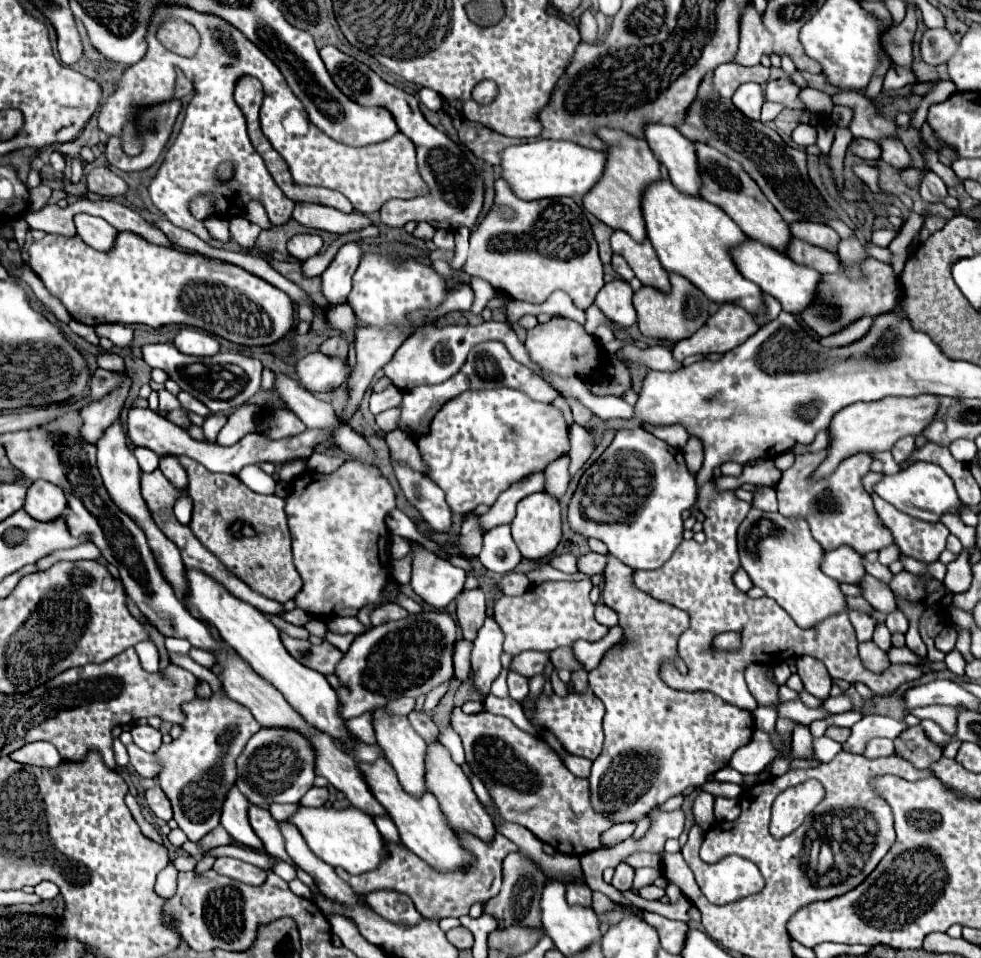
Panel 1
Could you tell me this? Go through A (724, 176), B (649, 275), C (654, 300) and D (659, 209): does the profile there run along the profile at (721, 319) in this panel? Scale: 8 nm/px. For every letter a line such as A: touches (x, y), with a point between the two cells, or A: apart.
A: apart
B: apart
C: touches (696, 331)
D: touches (738, 305)

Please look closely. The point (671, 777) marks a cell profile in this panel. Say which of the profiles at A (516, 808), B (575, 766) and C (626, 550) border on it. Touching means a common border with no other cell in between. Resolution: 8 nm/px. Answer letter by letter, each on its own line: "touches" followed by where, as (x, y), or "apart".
A: touches (594, 806)
B: touches (590, 769)
C: touches (621, 561)

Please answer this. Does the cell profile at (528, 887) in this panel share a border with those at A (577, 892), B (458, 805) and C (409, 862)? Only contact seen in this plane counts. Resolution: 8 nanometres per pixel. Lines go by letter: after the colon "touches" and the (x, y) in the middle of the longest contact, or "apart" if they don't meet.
A: apart
B: apart
C: touches (502, 870)

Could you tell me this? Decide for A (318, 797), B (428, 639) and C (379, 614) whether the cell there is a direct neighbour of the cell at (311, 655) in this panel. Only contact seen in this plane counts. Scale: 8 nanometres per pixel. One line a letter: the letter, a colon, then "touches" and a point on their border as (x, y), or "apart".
A: apart
B: touches (337, 662)
C: apart

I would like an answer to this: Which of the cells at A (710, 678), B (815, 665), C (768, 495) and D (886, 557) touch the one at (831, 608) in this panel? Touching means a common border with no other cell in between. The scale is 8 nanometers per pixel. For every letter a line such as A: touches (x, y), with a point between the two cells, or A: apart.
A: touches (795, 621)
B: apart
C: touches (763, 509)
D: apart

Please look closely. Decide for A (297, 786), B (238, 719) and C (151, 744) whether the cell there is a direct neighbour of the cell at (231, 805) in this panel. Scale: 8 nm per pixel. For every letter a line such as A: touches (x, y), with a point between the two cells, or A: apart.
A: touches (243, 794)
B: touches (223, 802)
C: apart

